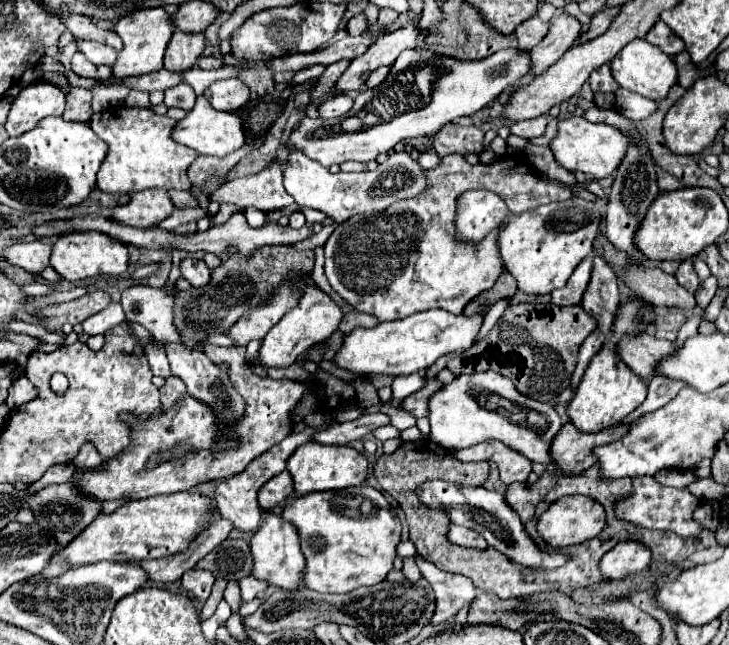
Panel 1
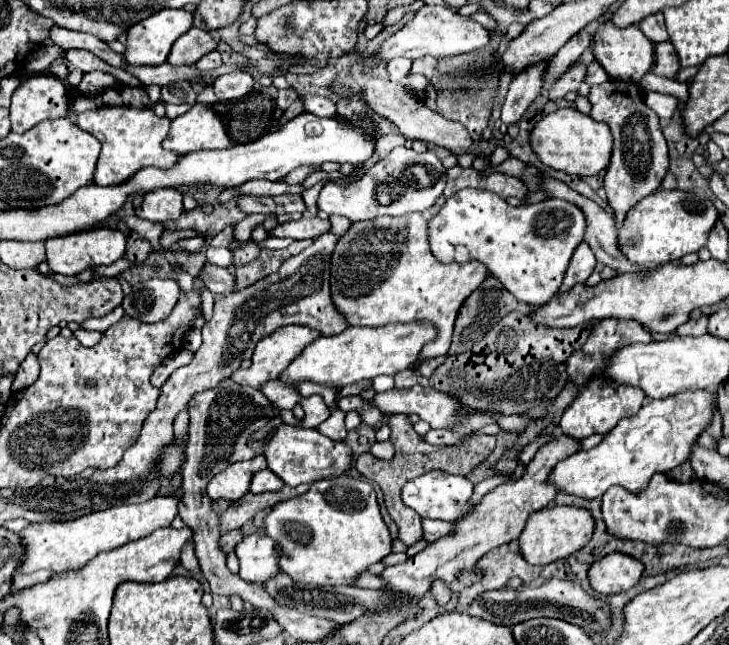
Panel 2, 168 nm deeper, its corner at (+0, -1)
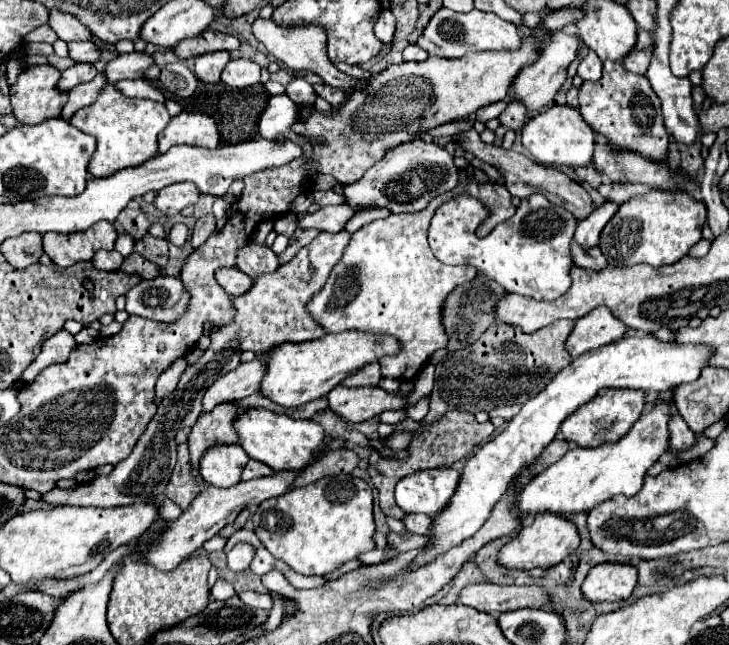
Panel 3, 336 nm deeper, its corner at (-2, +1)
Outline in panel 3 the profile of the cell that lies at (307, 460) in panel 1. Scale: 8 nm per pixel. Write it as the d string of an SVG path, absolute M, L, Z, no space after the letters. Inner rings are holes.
M263 407L247 409L239 413L233 421L233 427L239 435L239 445L251 459L267 463L273 471L283 469L305 469L311 461L311 453L321 449L323 443L323 429L319 423L311 419L291 419L285 413L275 413Z

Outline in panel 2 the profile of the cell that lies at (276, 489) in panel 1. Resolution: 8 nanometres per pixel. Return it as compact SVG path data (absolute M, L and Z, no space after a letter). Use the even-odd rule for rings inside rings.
M263 469L257 471L257 475L253 475L251 479L251 493L265 493L265 491L281 491L285 483L281 483L281 479L277 479L277 475L273 475L273 471Z

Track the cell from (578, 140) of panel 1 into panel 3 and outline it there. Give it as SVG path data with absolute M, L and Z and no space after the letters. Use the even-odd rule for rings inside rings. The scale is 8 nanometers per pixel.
M555 105L533 119L529 119L521 129L521 143L533 155L533 159L541 165L567 165L567 167L587 167L593 159L595 133L583 121L581 113L567 107Z

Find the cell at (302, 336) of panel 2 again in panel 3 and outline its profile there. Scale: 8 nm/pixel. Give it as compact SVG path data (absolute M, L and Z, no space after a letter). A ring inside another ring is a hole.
M255 357L249 363L239 363L237 369L225 373L219 377L203 395L203 413L213 411L219 403L231 403L239 401L259 389L259 381L265 373L265 361L261 357Z

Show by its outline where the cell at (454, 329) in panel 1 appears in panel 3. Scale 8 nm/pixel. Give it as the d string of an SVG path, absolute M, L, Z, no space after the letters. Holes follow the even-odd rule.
M357 331L325 335L317 341L275 345L263 353L267 357L267 371L263 375L263 381L259 383L259 393L285 409L301 407L313 399L327 395L335 385L339 385L351 373L359 371L363 365L397 351L399 341L395 341L395 337Z

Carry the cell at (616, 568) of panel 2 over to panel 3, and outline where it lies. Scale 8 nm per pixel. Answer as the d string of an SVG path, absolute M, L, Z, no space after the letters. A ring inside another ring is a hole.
M601 563L595 565L581 585L581 593L591 603L615 603L627 601L637 585L637 573L633 565Z

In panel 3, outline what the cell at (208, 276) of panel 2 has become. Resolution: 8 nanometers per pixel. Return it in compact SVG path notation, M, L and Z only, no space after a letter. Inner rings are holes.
M237 267L231 269L217 269L215 271L215 279L217 283L231 295L231 297L239 297L243 293L247 293L253 285L253 279L249 275L245 275L243 271L239 271Z

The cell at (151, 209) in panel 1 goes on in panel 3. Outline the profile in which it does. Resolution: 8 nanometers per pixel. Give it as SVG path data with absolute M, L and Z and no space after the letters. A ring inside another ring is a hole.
M181 181L181 183L169 185L167 189L161 189L155 199L155 207L167 217L175 217L187 205L195 205L199 201L199 195L201 193L197 185L193 185L191 181Z

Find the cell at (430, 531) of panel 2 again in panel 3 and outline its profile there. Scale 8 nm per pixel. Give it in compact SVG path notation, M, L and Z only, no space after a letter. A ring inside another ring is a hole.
M405 515L403 517L403 525L407 527L407 531L411 533L419 533L419 535L425 535L427 529L431 527L431 517L425 517L425 515Z

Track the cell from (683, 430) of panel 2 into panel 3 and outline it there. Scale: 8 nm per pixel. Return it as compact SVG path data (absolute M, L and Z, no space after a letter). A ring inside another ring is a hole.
M671 403L653 407L637 419L637 423L621 441L605 443L593 449L587 447L569 449L557 463L537 473L523 487L517 501L519 511L525 515L589 513L593 507L597 507L603 501L609 501L611 497L635 495L643 485L647 469L669 449L667 421L671 413L673 413Z

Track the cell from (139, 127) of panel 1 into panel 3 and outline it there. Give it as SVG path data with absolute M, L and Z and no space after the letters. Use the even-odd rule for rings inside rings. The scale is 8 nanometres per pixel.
M111 83L105 85L103 93L95 99L93 105L81 107L69 123L79 131L93 135L97 139L97 149L91 157L89 173L93 177L109 177L125 167L135 167L145 163L157 153L157 135L169 123L169 113L163 103L147 99L129 99L119 93Z

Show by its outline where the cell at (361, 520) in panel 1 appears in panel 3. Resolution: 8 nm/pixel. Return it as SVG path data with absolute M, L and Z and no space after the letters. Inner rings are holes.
M353 475L323 477L281 497L271 497L253 513L253 525L271 555L303 575L325 575L359 553L375 549L373 493L363 479Z

